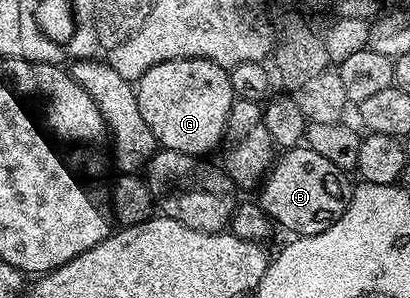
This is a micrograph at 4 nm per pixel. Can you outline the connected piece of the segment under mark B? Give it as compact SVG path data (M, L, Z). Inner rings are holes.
M305 144L284 150L275 159L271 171L258 187L257 201L276 227L284 226L295 236L325 232L345 212L349 186L343 183L344 171L338 170L325 156L313 152Z

